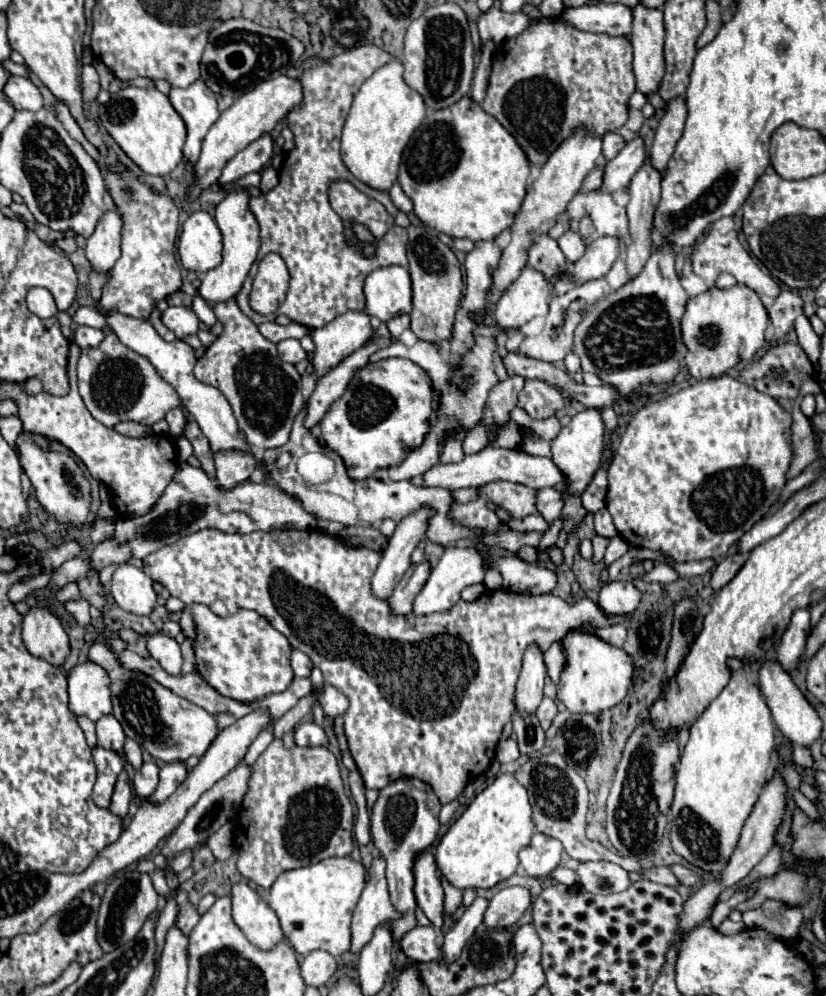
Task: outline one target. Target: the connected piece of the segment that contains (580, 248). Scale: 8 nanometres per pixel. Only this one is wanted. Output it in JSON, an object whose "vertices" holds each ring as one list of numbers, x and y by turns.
{"vertices":[[567,230,567,232,557,240,557,244,559,244,559,248,563,250,563,254,567,256,569,262,579,260,579,258,583,256,583,252,585,252,585,242,583,242,581,236,579,236,577,232,573,232,573,230]]}

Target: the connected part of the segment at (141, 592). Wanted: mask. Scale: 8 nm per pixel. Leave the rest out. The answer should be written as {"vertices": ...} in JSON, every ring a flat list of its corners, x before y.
{"vertices":[[121,564,109,584,109,594,123,610,147,616,155,608,153,580,139,568,131,564]]}

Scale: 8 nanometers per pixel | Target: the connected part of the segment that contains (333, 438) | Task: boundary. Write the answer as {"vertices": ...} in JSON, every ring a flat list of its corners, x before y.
{"vertices":[[387,358,377,364,367,364,351,378,345,394,335,400,323,416,321,436,325,444,345,460,349,476,353,480,365,480,373,476,373,472,379,468,391,468,401,464,401,460,405,460,411,450,423,444,429,432,431,412,431,384,425,370,405,358]]}

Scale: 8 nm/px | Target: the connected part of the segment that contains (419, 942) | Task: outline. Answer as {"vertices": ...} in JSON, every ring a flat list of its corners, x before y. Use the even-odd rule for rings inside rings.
{"vertices":[[417,926,409,930,399,946,415,962,433,962,441,956,441,946,437,944,437,934,431,926]]}

